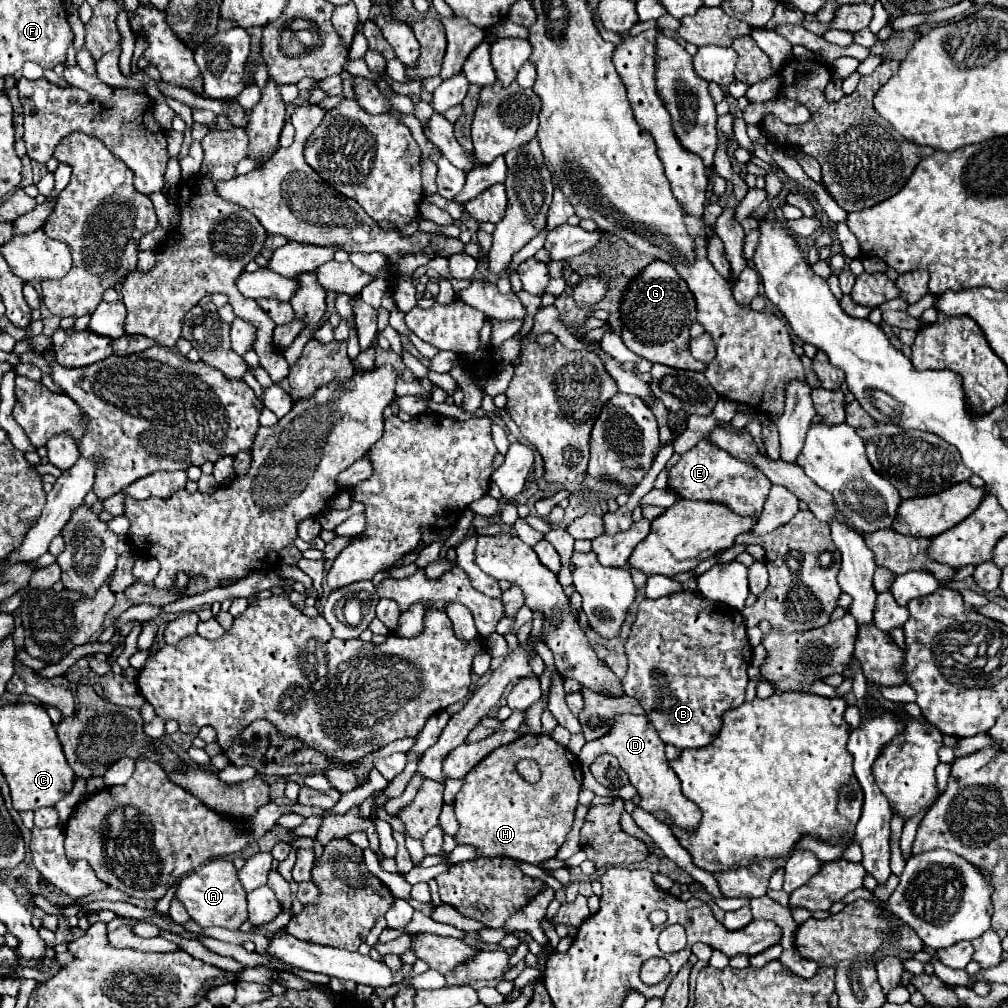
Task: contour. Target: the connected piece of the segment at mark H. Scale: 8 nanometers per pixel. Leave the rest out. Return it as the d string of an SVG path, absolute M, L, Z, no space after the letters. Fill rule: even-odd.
M521 735L513 743L491 751L463 779L463 787L453 803L457 821L461 825L461 831L455 835L455 839L457 843L469 843L477 847L477 851L483 857L509 857L509 859L519 859L525 863L539 865L541 861L555 857L567 833L571 831L581 785L583 785L583 771L577 755L561 747L551 735ZM521 759L533 759L539 763L541 779L537 783L529 783L517 773L515 765Z

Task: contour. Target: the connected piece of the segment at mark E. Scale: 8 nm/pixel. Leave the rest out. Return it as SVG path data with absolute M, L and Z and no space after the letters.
M709 439L699 441L671 469L671 485L679 489L685 499L719 503L741 515L761 513L771 489L771 481L765 477L765 473L761 473L761 469L749 465L749 461L737 461L737 457L729 457L725 449L717 449L717 445L713 445Z

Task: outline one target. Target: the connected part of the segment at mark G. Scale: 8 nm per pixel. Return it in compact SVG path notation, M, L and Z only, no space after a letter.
M653 261L645 267L645 273L641 277L635 277L635 281L629 283L627 291L623 293L621 301L621 339L627 349L631 349L635 355L651 361L669 365L675 369L689 369L689 371L703 371L705 363L693 359L689 353L689 329L695 323L697 307L693 301L693 293L689 293L689 287L681 277L677 277L677 271L673 265L665 261Z

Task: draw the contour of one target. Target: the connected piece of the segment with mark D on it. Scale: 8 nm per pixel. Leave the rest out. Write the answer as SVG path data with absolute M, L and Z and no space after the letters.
M645 715L617 717L611 731L605 737L589 741L581 749L579 759L585 767L589 767L603 753L617 757L621 769L629 775L631 785L635 787L641 797L641 801L639 801L641 809L645 809L649 813L663 811L667 815L667 819L671 819L671 823L679 829L685 829L685 831L697 829L697 823L701 823L701 809L681 793L681 781L675 775L675 771L669 767L669 761L665 757L665 743L657 737L657 731L653 729L651 721Z

